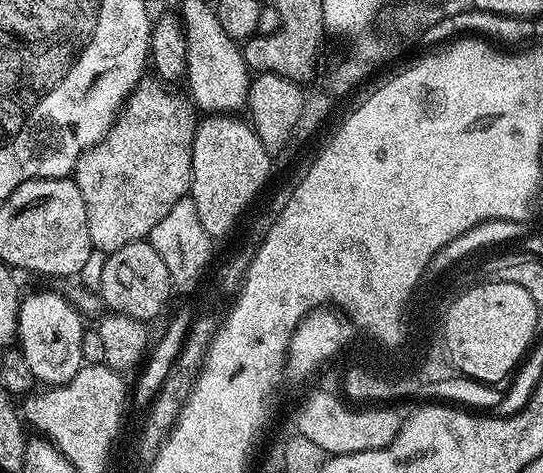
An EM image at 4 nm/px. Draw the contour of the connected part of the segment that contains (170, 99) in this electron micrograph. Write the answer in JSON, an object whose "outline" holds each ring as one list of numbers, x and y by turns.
{"outline":[[143,78,136,84,119,108,108,131,91,148,85,149,75,163,73,179,81,190,81,198,85,198,89,238,96,252,110,254,121,250,121,246,129,246,129,242,147,240,153,226,157,226,157,222,169,214,173,202,188,195,191,186,197,109,190,95,182,91,179,93,175,89,178,87,164,86,158,79,152,79]]}

